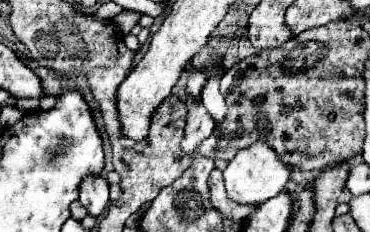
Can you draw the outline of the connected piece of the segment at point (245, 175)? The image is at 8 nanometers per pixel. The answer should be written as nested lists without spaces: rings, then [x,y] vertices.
[[[258,141],[248,149],[242,149],[224,169],[224,183],[226,183],[228,197],[244,205],[260,205],[276,197],[280,191],[284,191],[284,185],[288,183],[288,179],[290,179],[288,165],[278,161],[276,153],[272,153],[270,145],[264,145],[264,141]]]

